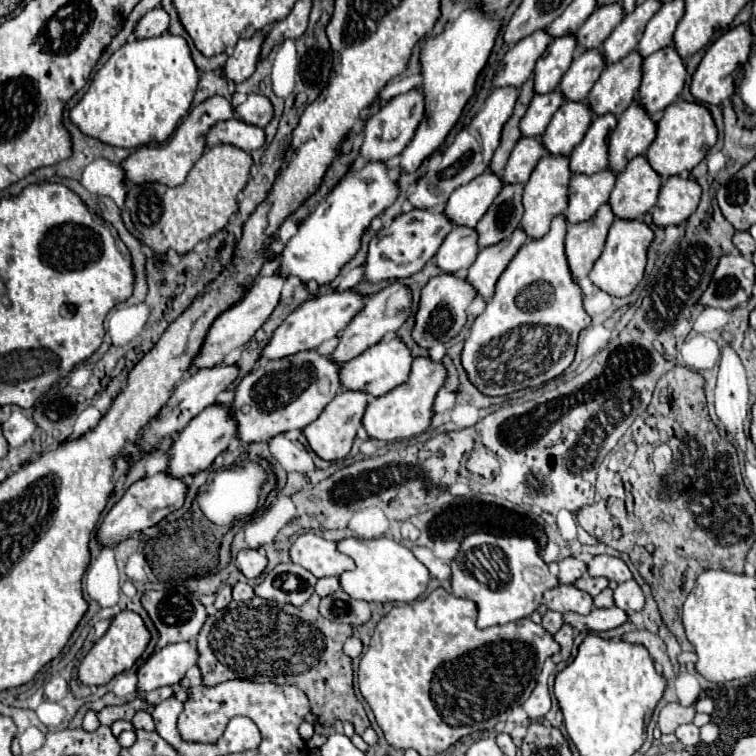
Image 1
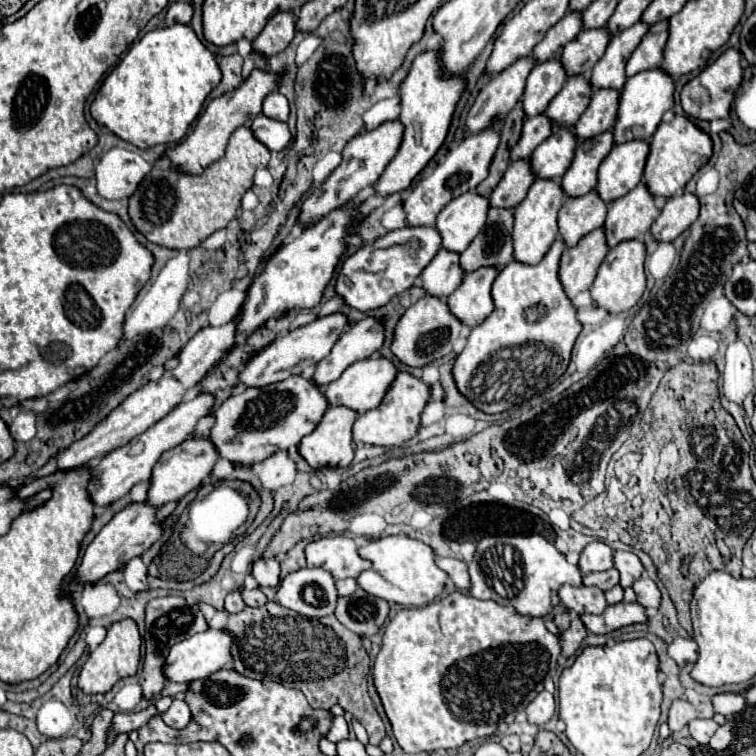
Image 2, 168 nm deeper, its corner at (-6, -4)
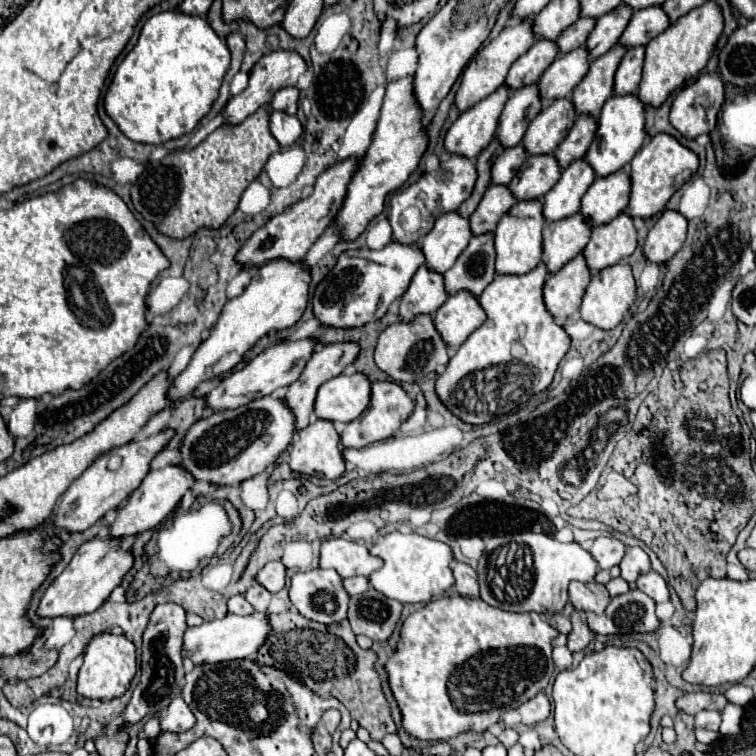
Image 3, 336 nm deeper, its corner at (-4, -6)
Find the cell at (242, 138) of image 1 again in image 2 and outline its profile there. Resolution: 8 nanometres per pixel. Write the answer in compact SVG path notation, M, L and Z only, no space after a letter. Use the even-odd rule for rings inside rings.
M264 114L256 116L252 120L252 132L254 136L264 142L272 152L280 152L284 150L290 140L292 140L292 134L290 134L290 128L286 122L280 122L280 120L274 120L274 118L268 118Z

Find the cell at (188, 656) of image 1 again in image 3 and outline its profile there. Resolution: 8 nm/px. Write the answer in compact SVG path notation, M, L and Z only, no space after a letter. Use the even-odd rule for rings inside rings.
M254 612L250 616L228 614L222 620L212 620L212 622L204 622L202 626L188 628L184 632L182 656L186 660L192 660L194 666L198 666L198 664L218 664L218 662L228 662L228 660L242 660L242 658L252 656L268 634L270 634L268 620L260 612Z

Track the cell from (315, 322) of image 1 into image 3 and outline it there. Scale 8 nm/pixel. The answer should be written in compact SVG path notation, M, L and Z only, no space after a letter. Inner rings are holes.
M304 338L304 340L280 342L280 344L274 344L274 346L266 348L262 354L258 354L254 360L250 360L242 370L236 370L232 374L228 374L214 390L208 392L208 396L206 396L208 408L214 408L214 410L238 408L238 406L248 404L256 398L272 394L276 388L290 386L302 374L302 368L308 364L310 356L314 354L316 344L318 344L318 340Z

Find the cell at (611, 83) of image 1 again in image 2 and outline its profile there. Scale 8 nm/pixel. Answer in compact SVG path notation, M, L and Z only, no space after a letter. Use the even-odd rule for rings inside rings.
M594 90L588 108L584 110L584 114L580 116L580 120L574 126L574 134L578 140L590 140L590 138L610 130L612 118L616 118L616 90Z

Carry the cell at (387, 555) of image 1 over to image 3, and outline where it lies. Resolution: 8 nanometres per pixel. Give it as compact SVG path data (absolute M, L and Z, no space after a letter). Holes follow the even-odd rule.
M392 532L392 534L380 536L370 548L370 554L384 560L382 568L368 576L370 586L382 592L386 598L398 600L402 604L430 602L432 598L438 598L454 584L454 576L450 570L450 562L452 562L450 546L438 540L430 540L414 532L410 534Z

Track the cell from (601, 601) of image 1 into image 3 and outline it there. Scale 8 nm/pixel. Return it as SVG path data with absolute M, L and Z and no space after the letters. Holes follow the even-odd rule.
M614 578L614 580L610 580L608 584L606 584L606 588L608 588L608 592L610 592L610 596L614 598L614 596L620 596L620 594L626 594L630 588L628 588L628 584L626 584L626 580L622 580L622 578Z

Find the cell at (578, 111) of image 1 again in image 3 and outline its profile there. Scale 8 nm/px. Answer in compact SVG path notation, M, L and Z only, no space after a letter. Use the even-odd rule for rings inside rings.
M554 154L550 156L528 156L518 176L510 182L510 190L516 200L542 198L562 176L562 168Z

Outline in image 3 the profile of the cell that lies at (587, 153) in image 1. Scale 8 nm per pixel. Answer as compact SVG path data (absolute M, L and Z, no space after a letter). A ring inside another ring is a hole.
M578 158L568 168L562 170L562 178L554 184L554 188L544 196L544 218L546 220L562 220L580 210L580 200L594 182L594 172L590 172L590 164Z

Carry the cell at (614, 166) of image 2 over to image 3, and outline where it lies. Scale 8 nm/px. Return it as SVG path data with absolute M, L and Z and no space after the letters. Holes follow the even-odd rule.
M626 168L614 176L598 176L582 198L580 212L588 216L592 226L606 224L628 208L630 200L630 174Z

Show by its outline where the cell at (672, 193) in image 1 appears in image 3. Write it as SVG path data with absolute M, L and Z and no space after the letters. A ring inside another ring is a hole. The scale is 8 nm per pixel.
M664 210L656 224L650 228L648 238L644 242L646 258L656 264L662 264L668 258L672 258L680 250L686 238L686 230L688 220L680 212Z

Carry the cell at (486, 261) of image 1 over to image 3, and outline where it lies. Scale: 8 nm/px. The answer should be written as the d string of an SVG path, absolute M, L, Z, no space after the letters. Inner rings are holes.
M456 292L436 310L434 326L448 346L460 346L486 320L486 312L470 292Z

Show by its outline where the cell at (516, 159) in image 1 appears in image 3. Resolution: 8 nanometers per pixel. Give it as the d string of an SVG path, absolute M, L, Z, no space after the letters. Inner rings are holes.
M492 184L482 202L478 204L476 212L470 216L470 226L474 234L484 234L490 232L498 226L498 220L516 204L514 194L510 192L508 186L496 186Z

